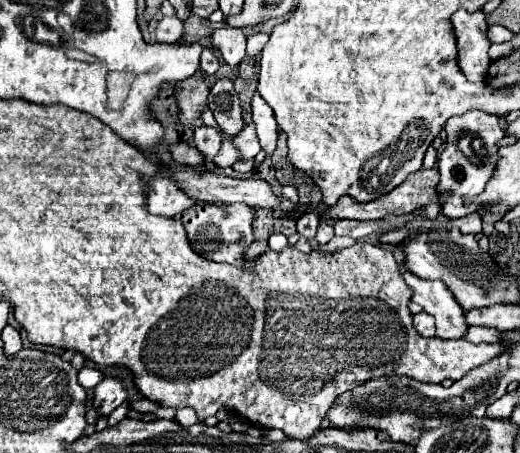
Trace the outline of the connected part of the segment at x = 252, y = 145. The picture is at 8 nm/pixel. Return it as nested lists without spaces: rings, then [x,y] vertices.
[[[253,124],[245,126],[243,132],[233,138],[233,144],[237,144],[239,160],[253,160],[261,152],[261,146],[259,146],[259,140],[257,140],[257,132],[255,132]]]

